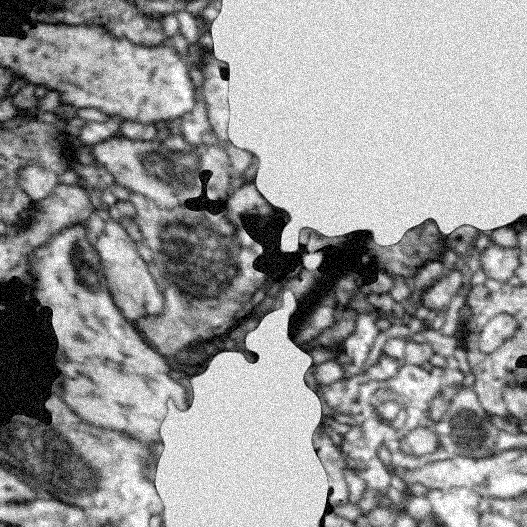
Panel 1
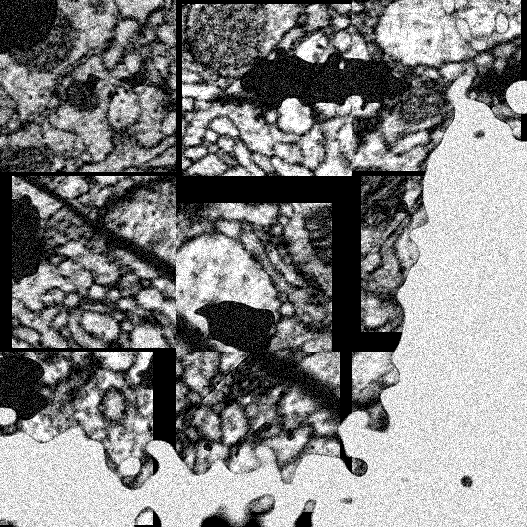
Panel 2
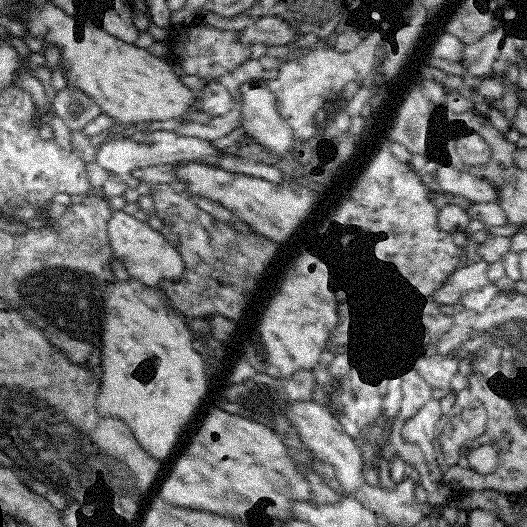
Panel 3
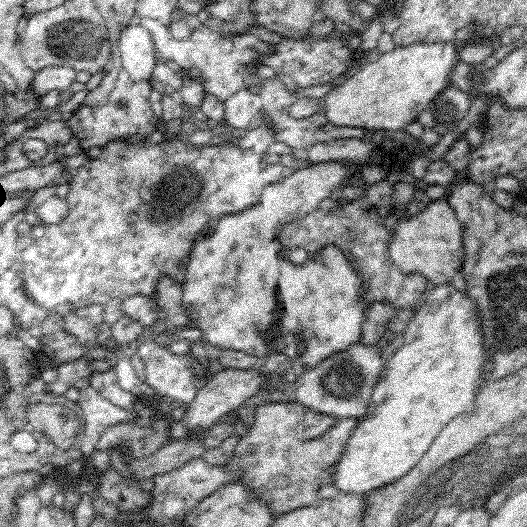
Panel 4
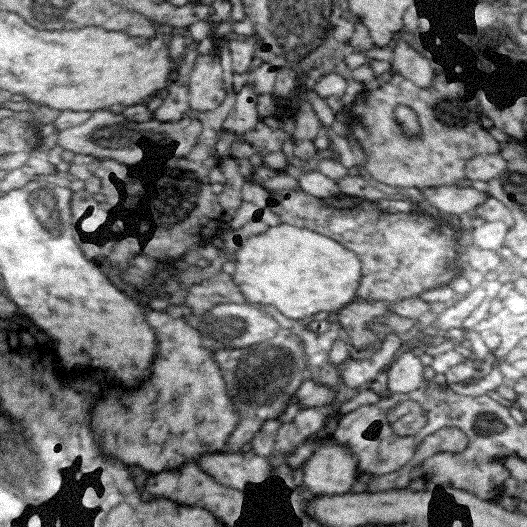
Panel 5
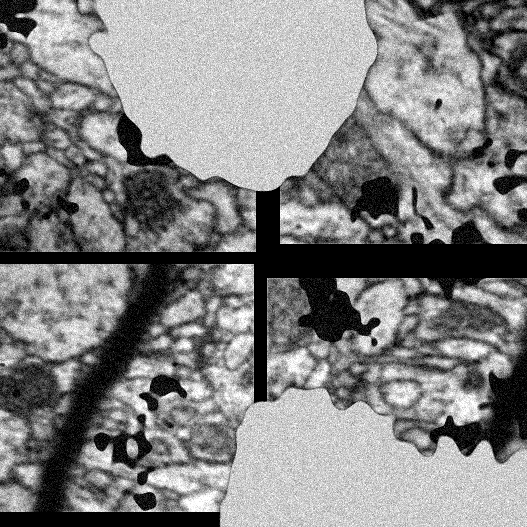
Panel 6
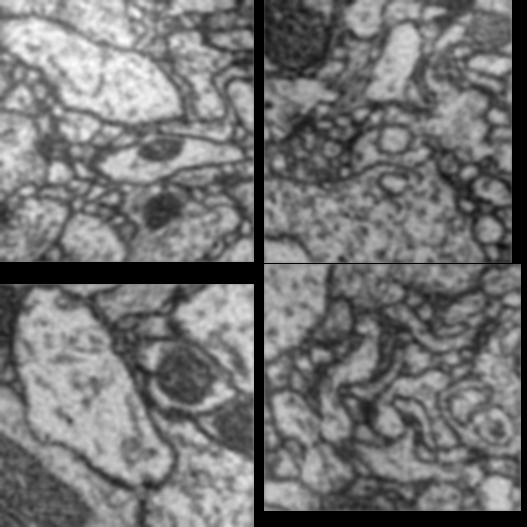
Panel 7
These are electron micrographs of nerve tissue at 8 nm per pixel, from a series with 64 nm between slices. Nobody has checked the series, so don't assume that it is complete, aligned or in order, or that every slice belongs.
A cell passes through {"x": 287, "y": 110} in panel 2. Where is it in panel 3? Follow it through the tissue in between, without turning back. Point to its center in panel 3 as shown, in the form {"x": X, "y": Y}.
{"x": 142, "y": 150}

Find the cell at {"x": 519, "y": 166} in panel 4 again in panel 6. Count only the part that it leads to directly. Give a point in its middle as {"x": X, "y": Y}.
{"x": 0, "y": 113}

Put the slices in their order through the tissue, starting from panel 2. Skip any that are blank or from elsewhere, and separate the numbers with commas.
2, 5, 1, 6, 7, 3, 4

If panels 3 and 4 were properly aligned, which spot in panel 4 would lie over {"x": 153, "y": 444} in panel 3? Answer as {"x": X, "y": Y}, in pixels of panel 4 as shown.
{"x": 410, "y": 453}

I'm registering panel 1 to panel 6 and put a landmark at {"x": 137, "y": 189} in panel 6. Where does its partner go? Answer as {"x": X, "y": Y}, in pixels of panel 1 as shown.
{"x": 183, "y": 254}

